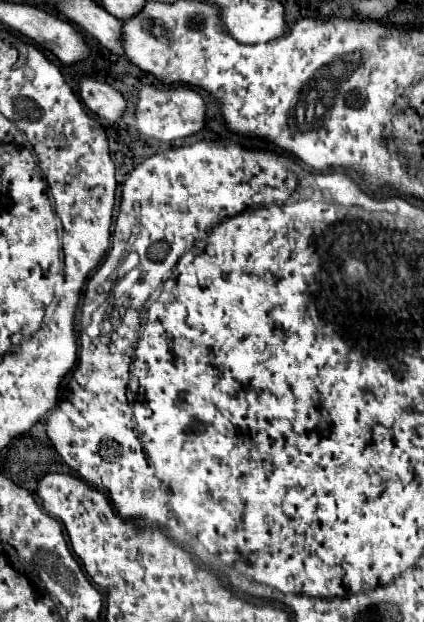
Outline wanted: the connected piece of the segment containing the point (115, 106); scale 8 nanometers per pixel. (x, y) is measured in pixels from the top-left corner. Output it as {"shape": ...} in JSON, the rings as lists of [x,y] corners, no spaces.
{"shape":[[[85,76],[85,78],[81,78],[79,94],[81,94],[83,102],[87,104],[87,108],[91,112],[95,112],[99,118],[103,118],[107,122],[119,122],[123,118],[127,102],[121,96],[121,92],[117,92],[109,84]]]}

